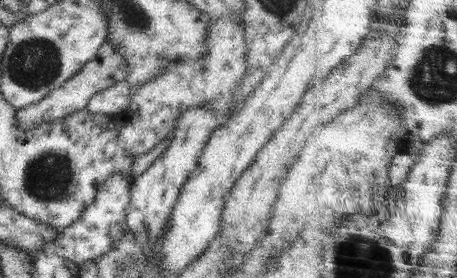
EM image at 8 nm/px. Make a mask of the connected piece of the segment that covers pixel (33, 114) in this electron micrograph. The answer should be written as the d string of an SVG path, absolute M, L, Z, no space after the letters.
M110 41L104 42L98 49L96 57L86 63L74 77L67 80L62 86L51 90L42 100L27 106L26 108L17 109L17 121L20 122L20 129L38 128L44 122L54 122L59 118L64 118L72 113L86 108L88 101L97 92L116 84L117 82L126 81L126 59L120 55L115 44Z

